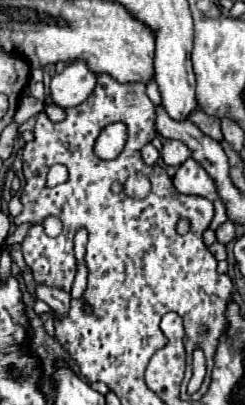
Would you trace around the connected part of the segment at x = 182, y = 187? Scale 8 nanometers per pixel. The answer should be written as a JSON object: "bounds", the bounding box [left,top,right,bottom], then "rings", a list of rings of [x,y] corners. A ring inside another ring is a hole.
{"bounds":[174,159,228,231],"rings":[[[188,159],[180,165],[180,169],[178,169],[176,177],[174,177],[174,187],[178,189],[178,193],[206,197],[206,199],[210,199],[214,203],[214,219],[210,223],[212,231],[216,231],[224,221],[228,221],[224,203],[216,193],[214,181],[210,179],[210,175],[194,159]]]}

